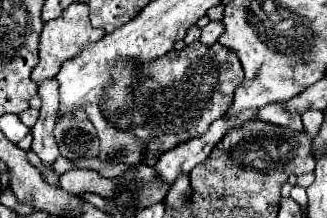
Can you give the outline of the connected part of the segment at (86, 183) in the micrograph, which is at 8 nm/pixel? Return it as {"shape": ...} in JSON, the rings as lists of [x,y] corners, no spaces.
{"shape":[[[71,169],[59,177],[59,187],[71,195],[97,193],[97,195],[109,197],[111,193],[115,193],[115,185],[117,185],[117,179],[99,177],[99,173],[89,169]]]}

